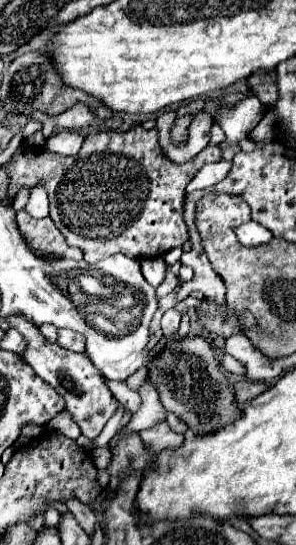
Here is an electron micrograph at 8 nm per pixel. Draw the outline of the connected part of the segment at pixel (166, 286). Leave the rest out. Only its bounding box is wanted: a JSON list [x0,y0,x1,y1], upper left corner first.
[156,270,179,299]

